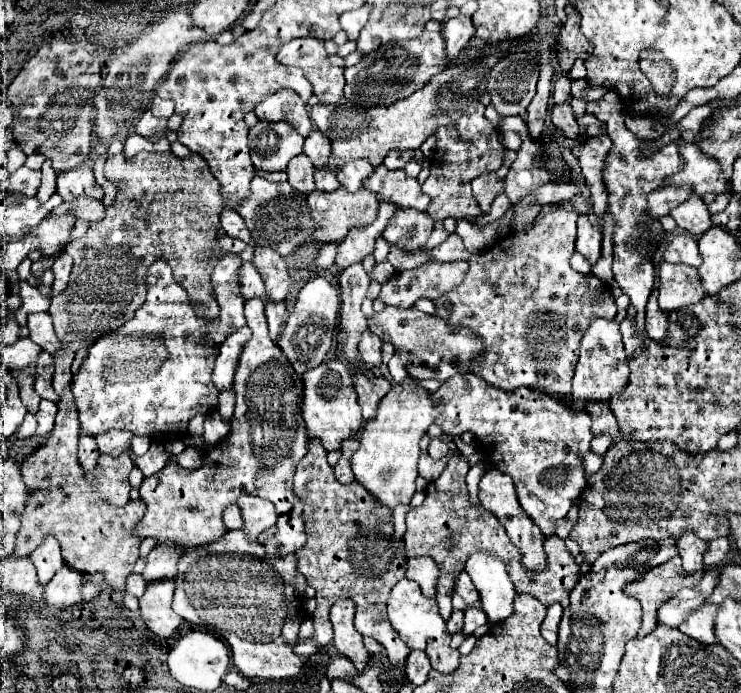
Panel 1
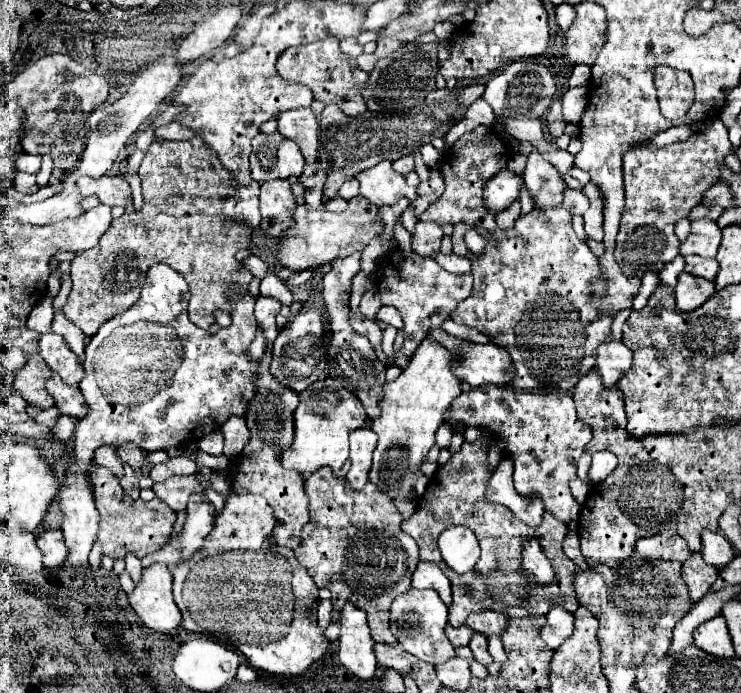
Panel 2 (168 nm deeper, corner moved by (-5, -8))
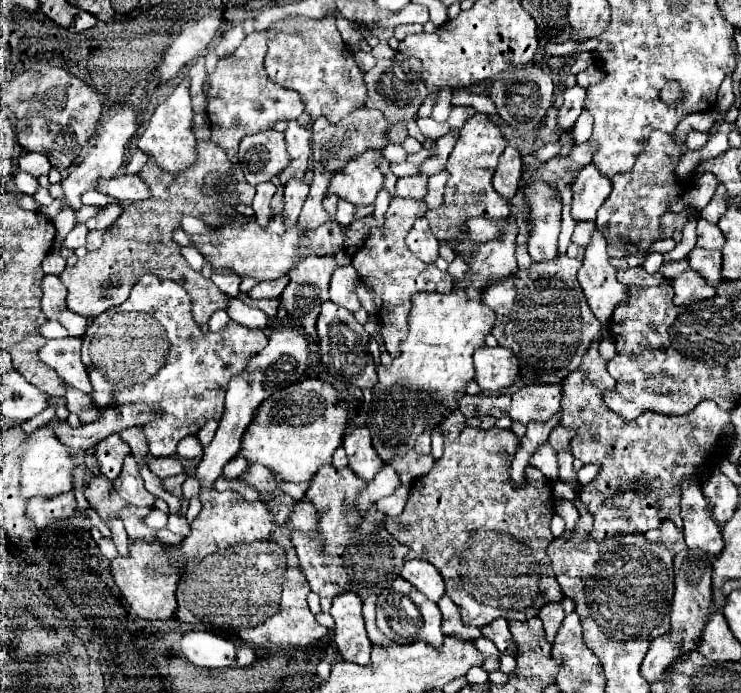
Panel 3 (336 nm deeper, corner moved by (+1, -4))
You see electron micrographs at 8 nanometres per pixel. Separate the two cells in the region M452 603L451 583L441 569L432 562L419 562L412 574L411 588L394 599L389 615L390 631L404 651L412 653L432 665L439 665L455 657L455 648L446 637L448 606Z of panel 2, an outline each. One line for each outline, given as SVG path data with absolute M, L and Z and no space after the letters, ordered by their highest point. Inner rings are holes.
M419 562L412 574L411 588L427 590L431 589L438 593L446 606L452 603L451 583L441 569L432 562Z
M410 588L403 595L396 597L391 605L390 631L404 651L412 653L426 663L439 665L455 657L454 645L450 643L445 633L448 614L448 606L440 599L436 591Z

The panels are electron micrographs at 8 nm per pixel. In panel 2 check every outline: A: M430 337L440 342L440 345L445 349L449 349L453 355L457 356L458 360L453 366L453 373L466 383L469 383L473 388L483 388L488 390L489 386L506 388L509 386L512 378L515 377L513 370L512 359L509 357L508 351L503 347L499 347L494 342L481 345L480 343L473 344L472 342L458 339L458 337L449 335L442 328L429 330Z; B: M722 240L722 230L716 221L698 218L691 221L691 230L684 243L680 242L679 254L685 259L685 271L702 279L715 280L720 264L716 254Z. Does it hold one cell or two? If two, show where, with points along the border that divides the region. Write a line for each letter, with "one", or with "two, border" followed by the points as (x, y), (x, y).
A: one
B: two, border (683, 256), (694, 253), (715, 258)

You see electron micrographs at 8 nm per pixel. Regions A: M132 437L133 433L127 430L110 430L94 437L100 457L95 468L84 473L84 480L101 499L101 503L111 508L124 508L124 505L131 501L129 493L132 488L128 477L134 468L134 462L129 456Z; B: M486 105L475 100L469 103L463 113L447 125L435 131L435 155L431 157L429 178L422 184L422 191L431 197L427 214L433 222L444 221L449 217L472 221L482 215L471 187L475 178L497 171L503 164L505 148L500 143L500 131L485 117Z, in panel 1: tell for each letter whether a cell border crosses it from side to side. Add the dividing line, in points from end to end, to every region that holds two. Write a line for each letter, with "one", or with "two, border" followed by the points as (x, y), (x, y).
A: two, border (128, 452), (121, 452), (117, 456), (100, 454)
B: one

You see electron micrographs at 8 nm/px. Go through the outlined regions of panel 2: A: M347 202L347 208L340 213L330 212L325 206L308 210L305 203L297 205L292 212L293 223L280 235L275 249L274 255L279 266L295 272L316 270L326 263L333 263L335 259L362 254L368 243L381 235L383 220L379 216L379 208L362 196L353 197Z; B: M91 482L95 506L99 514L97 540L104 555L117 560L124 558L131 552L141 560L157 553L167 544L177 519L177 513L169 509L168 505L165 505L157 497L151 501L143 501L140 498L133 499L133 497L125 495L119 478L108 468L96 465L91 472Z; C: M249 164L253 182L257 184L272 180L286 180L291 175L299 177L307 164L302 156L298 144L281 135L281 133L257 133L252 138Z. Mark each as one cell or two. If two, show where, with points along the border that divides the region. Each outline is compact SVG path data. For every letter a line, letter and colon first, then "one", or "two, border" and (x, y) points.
A: one
B: one
C: one

